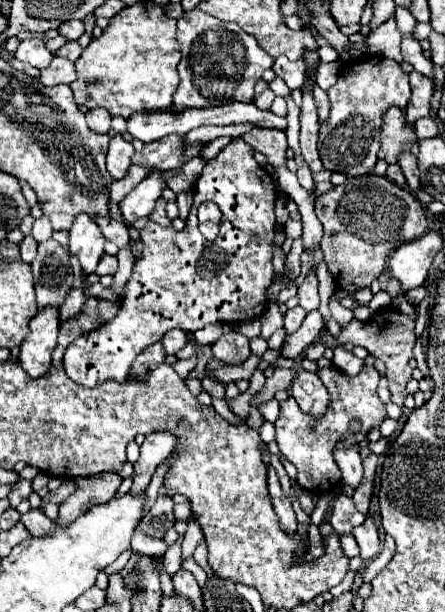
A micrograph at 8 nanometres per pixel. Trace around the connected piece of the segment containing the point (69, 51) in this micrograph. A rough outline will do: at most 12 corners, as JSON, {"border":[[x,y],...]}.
{"border":[[67,42],[57,56],[75,62],[81,56],[77,42]]}

